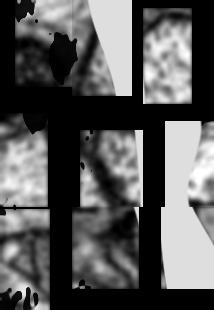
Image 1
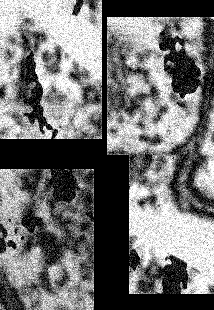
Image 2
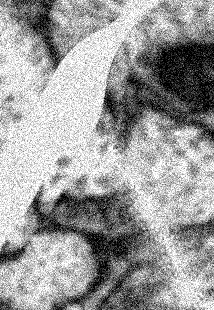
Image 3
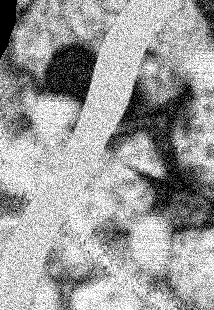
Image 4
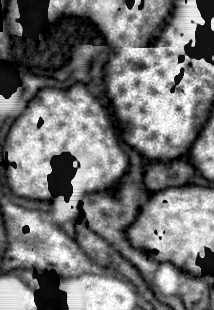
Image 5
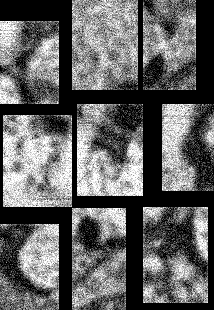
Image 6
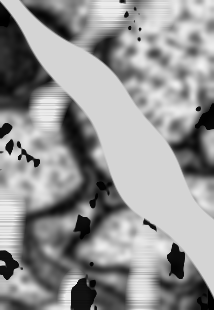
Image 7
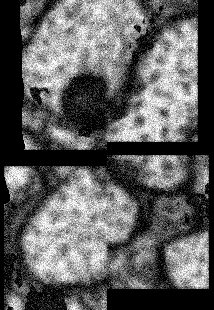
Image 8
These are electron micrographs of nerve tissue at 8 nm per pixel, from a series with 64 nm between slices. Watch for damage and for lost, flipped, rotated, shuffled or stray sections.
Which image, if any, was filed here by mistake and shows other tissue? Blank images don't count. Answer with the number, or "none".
2

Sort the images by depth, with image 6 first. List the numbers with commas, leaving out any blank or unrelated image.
6, 8, 4, 1, 3, 5, 7

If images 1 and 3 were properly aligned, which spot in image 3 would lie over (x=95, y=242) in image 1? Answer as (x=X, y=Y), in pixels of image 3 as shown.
(x=120, y=272)

